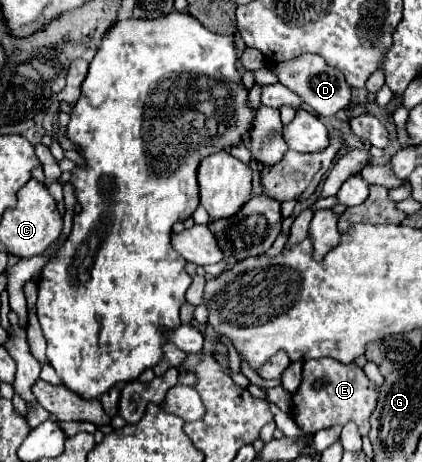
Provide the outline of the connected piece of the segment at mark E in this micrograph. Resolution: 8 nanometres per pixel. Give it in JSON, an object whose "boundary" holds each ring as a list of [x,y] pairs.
{"boundary":[[[334,358],[306,360],[302,366],[302,384],[296,394],[292,394],[292,418],[302,432],[318,432],[330,426],[344,426],[356,422],[362,436],[368,436],[368,418],[376,408],[376,386],[368,380],[364,370],[354,362],[342,364]]]}

